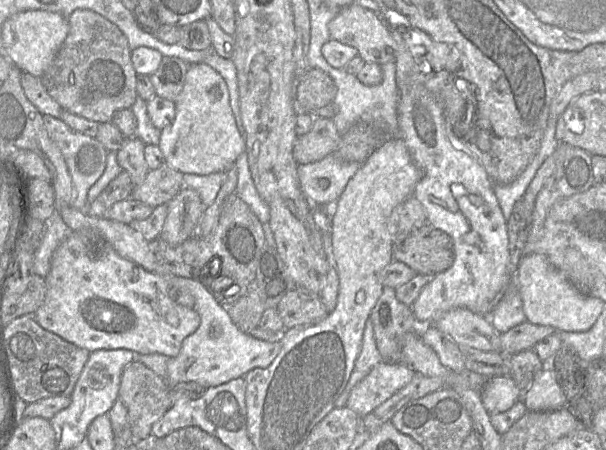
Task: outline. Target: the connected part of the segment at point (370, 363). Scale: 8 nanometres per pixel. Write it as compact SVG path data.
M368 319L364 329L361 352L345 389L335 402L335 407L346 407L354 387L383 361L383 357L377 348L373 323Z

